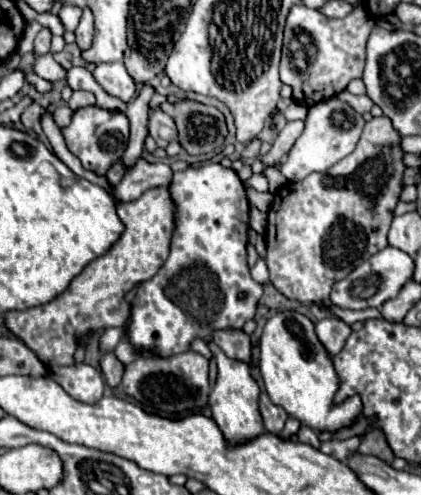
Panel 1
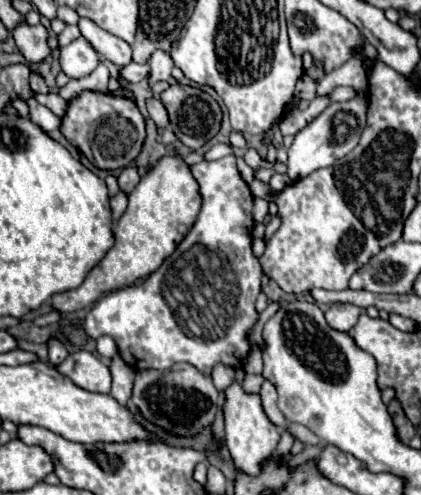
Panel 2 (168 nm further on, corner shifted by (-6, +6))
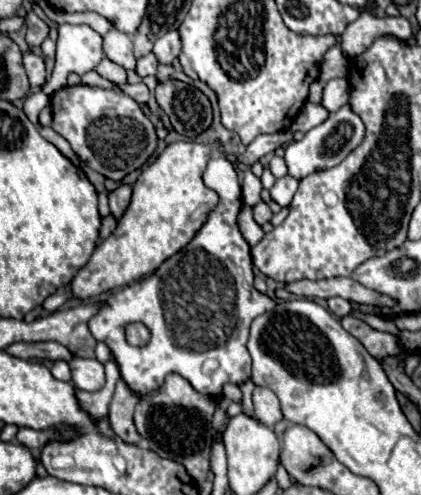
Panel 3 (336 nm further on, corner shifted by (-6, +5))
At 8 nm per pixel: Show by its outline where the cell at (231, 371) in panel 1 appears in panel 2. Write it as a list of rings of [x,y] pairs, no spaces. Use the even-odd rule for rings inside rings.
[[[234,382],[232,386],[226,388],[226,402],[224,402],[224,416],[226,416],[226,446],[228,452],[232,456],[232,462],[236,466],[236,470],[248,474],[248,476],[256,476],[262,472],[262,466],[266,464],[266,460],[274,454],[280,434],[276,430],[276,426],[268,420],[268,416],[262,410],[260,404],[260,396],[256,394],[246,394],[244,388]]]

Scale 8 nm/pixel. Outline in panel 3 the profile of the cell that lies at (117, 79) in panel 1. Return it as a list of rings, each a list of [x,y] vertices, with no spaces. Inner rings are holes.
[[[148,53],[148,55],[144,55],[144,57],[138,59],[138,63],[136,63],[136,73],[138,73],[140,77],[148,77],[148,75],[154,75],[154,73],[156,73],[156,67],[158,67],[156,57],[152,57],[152,53]]]

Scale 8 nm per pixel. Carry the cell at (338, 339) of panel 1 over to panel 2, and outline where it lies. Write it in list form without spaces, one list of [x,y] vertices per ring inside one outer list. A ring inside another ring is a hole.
[[[332,304],[326,312],[328,324],[340,332],[348,332],[358,322],[358,316],[360,308],[356,308],[354,304]]]

